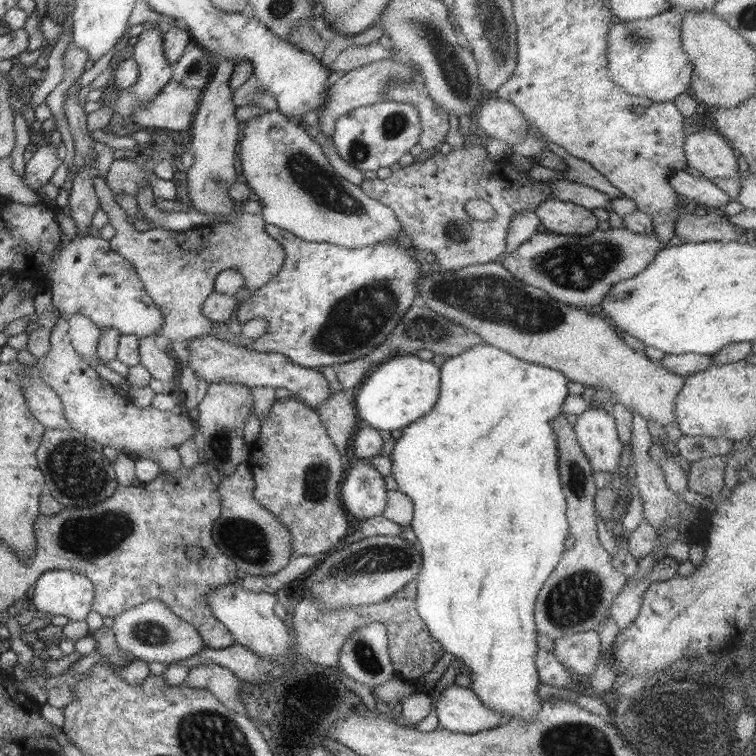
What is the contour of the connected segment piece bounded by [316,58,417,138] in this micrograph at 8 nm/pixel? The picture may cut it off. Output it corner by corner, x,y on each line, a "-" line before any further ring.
393,58
369,62
369,64
363,64
363,66
353,69
354,70
345,73
341,78
337,79
333,85
328,87
325,101
323,101
323,105
319,107
316,124
325,138
332,138
335,120
342,114
354,108
369,106
379,100
383,100
383,91
384,87
387,86
387,79
394,80
394,82
417,80
417,74
411,70
411,68
407,68
404,62
393,60

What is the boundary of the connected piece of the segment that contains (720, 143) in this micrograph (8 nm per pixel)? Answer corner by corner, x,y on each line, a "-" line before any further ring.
705,128
687,134
682,149
687,166
699,171
706,179
738,176
737,154
716,131

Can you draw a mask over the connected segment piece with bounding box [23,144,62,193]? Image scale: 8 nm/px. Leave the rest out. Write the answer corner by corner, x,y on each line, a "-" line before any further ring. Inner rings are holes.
45,144
39,146
33,152
29,161
25,163
25,171
23,171
23,180
25,184
35,193
41,186
47,184
53,171
62,164
57,158
56,146

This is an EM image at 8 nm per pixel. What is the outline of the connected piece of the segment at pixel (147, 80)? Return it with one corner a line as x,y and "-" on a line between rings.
146,25
143,31
133,41
133,54
130,56
138,67
138,76
133,91
136,94
135,103
147,103
153,99
155,94
161,91
161,88
172,79
172,65
165,58
162,49
161,32
157,27

